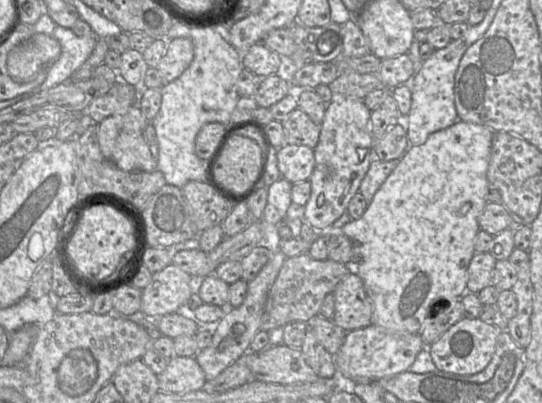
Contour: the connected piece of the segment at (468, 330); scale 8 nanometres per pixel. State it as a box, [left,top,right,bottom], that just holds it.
[430,318,502,375]

